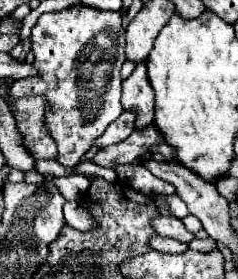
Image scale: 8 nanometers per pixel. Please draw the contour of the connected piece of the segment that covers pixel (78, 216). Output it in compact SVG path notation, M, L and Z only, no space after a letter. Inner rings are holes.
M65 203L65 221L79 231L89 231L95 227L89 211L83 207L77 207L75 203Z

